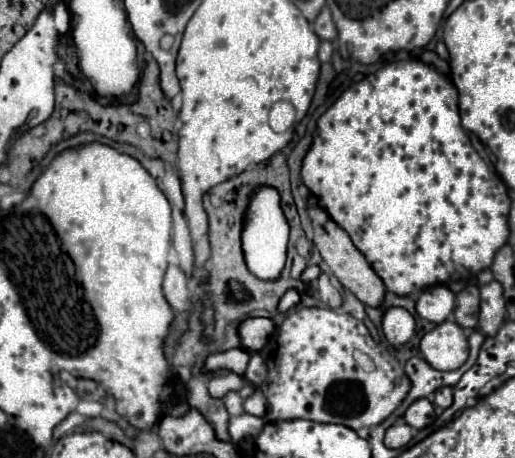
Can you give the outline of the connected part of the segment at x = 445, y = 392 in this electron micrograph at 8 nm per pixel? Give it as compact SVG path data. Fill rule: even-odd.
M441 387L435 391L435 405L441 407L441 409L447 409L451 407L453 403L453 389L451 387Z

